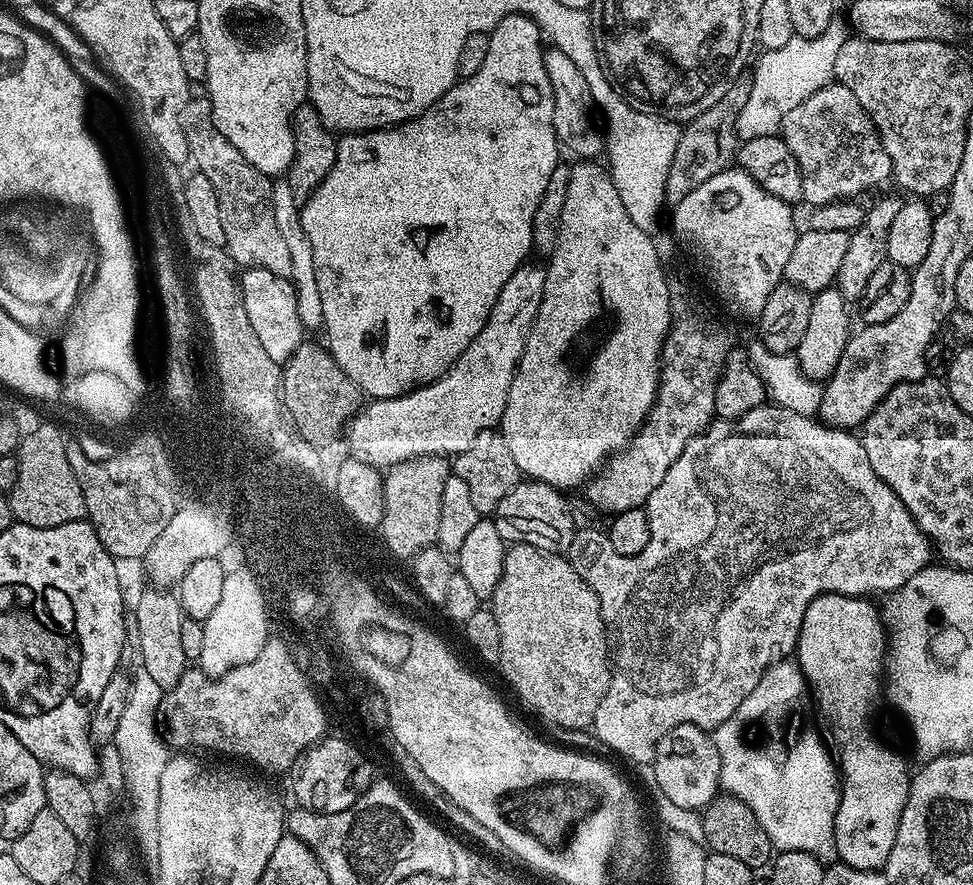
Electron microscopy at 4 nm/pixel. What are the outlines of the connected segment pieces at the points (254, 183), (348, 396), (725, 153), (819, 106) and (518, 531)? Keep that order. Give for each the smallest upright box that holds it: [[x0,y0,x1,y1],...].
[[180,98,291,276],[280,342,362,445],[665,79,751,206],[778,82,891,206],[494,479,578,553]]

